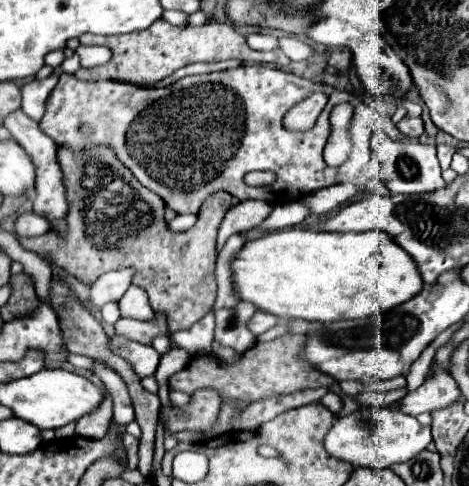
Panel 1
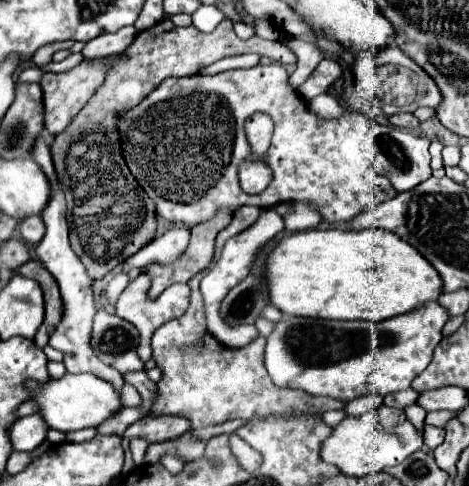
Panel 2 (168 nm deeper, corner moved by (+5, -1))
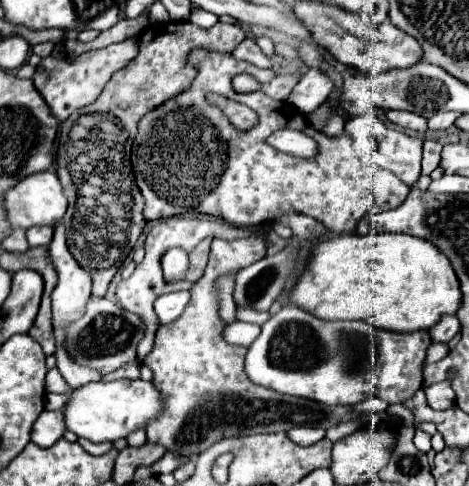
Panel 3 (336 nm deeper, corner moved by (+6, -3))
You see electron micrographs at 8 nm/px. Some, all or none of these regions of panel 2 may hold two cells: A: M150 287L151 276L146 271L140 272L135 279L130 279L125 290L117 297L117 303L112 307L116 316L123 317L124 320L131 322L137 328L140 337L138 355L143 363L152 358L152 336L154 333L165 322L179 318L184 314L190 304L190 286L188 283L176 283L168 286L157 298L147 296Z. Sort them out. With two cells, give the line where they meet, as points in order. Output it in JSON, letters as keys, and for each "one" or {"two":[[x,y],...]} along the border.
{"A":"one"}

